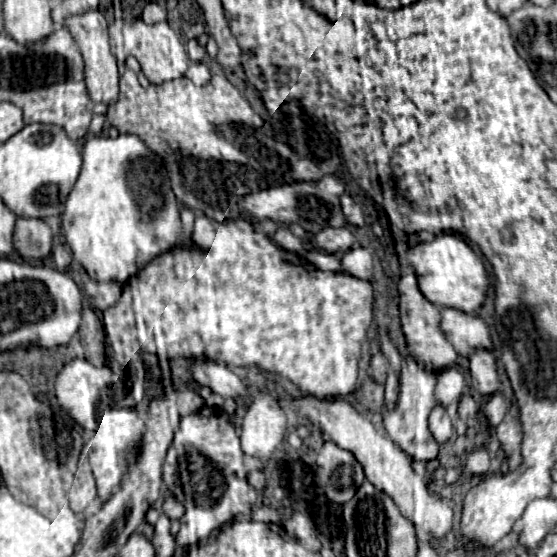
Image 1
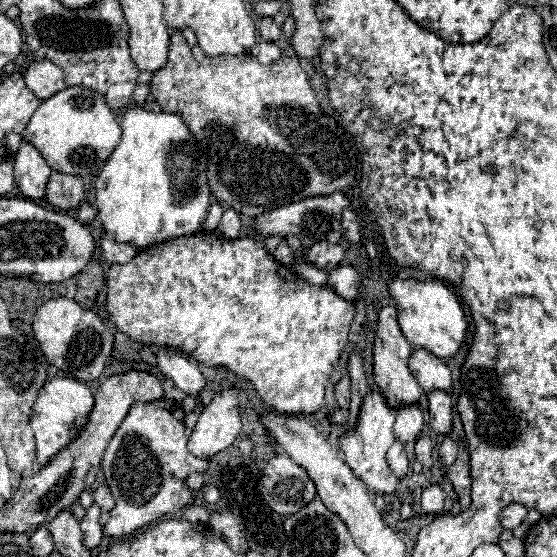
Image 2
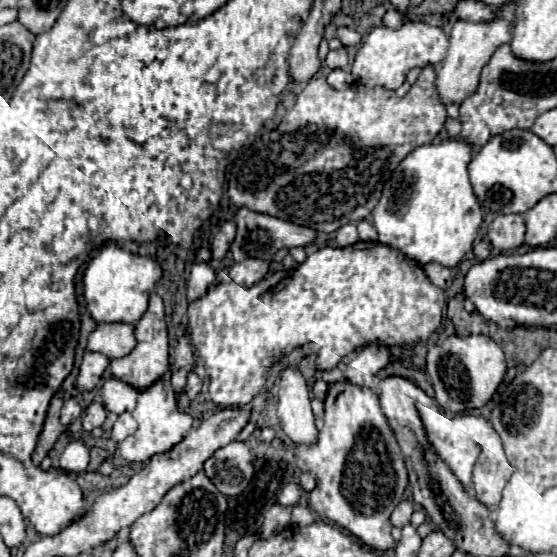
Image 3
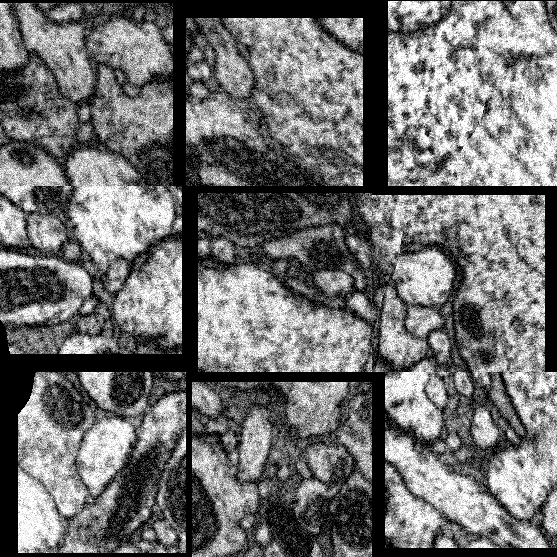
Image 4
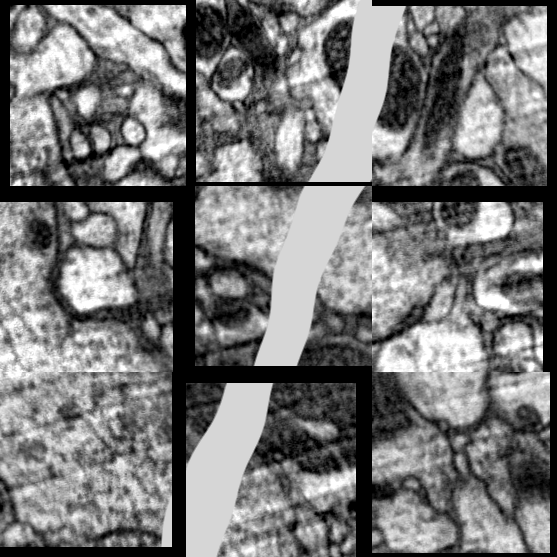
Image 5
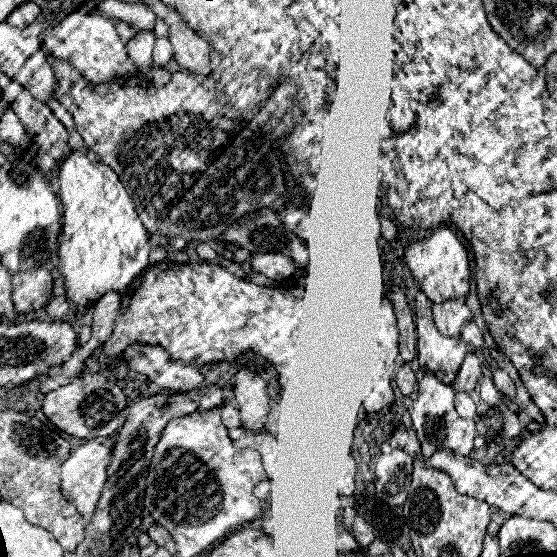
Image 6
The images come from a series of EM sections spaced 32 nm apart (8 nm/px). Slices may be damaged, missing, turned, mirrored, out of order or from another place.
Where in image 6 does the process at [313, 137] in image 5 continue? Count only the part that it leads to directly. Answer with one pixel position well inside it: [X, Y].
[233, 419]

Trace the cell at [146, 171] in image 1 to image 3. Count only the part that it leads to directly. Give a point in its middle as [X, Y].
[425, 211]

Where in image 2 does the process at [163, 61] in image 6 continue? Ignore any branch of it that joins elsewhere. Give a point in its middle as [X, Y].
[273, 33]

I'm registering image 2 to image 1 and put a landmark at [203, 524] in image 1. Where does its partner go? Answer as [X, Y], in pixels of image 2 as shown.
[131, 521]

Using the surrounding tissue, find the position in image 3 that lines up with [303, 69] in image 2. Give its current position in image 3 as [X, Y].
[303, 88]

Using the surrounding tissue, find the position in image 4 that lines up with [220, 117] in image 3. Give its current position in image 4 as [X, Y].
[330, 144]

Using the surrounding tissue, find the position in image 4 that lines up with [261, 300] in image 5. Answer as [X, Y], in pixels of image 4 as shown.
[296, 267]

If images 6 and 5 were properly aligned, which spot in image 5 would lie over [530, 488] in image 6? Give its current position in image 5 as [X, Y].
[81, 28]

